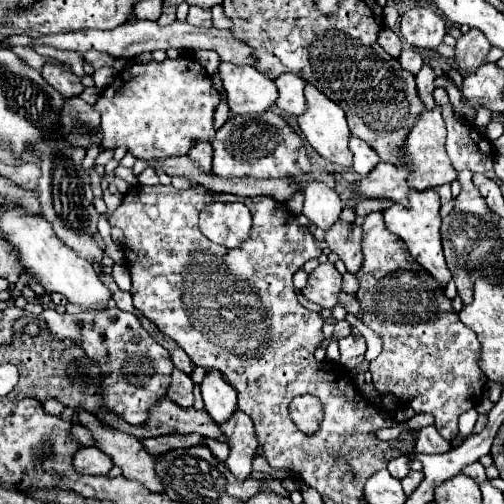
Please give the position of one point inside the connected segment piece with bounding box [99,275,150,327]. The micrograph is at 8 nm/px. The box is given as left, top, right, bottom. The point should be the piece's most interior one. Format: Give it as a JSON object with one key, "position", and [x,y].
{"position":[123,300]}

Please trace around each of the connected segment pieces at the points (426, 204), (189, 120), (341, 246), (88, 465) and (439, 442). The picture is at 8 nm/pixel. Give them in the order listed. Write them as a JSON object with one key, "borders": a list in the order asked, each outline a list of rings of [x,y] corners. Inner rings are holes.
{"borders":[[[[414,192],[409,194],[409,204],[411,206],[401,206],[401,204],[391,204],[389,208],[383,210],[385,216],[385,226],[391,233],[401,237],[409,254],[435,278],[439,280],[441,286],[445,286],[451,280],[451,272],[447,268],[447,262],[443,258],[443,248],[441,248],[441,236],[439,236],[439,226],[441,226],[441,216],[439,216],[440,197],[437,194],[427,194],[427,192]]],[[[179,56],[163,62],[129,64],[115,76],[113,84],[97,98],[93,108],[101,114],[103,150],[129,146],[127,152],[139,154],[137,158],[165,160],[187,154],[197,142],[211,142],[215,138],[213,112],[219,102],[221,96],[213,88],[205,68],[191,56]],[[131,120],[139,126],[135,134],[129,128]]],[[[339,220],[333,228],[325,232],[325,244],[331,252],[339,256],[339,260],[345,262],[347,272],[355,274],[363,262],[361,254],[361,228],[349,222]]],[[[79,446],[73,456],[73,466],[83,474],[107,474],[107,470],[113,468],[109,458],[95,446]]],[[[425,426],[419,430],[413,430],[415,434],[415,452],[427,452],[427,454],[439,454],[451,450],[451,442],[443,440],[435,426]]]]}

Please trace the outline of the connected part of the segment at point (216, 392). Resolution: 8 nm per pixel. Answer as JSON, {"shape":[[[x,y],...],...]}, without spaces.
{"shape":[[[209,370],[201,382],[201,396],[205,402],[207,414],[215,422],[227,422],[231,414],[237,410],[237,392],[223,382],[221,372]]]}

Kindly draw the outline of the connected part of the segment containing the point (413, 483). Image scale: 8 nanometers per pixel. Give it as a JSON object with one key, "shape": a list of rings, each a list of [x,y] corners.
{"shape":[[[409,472],[403,480],[401,480],[401,484],[403,484],[403,490],[405,490],[405,494],[407,496],[411,496],[413,494],[413,490],[417,490],[417,486],[421,484],[421,478],[423,478],[423,474],[421,472]]]}

